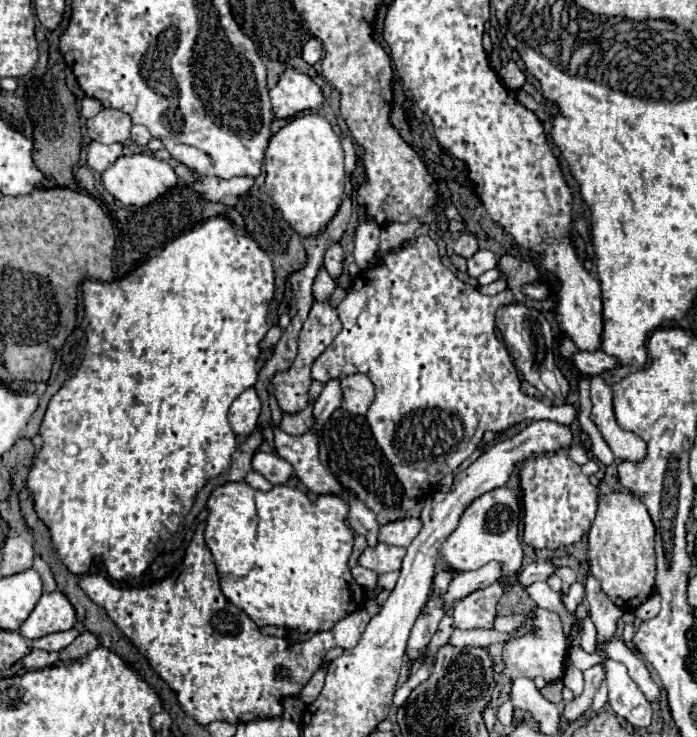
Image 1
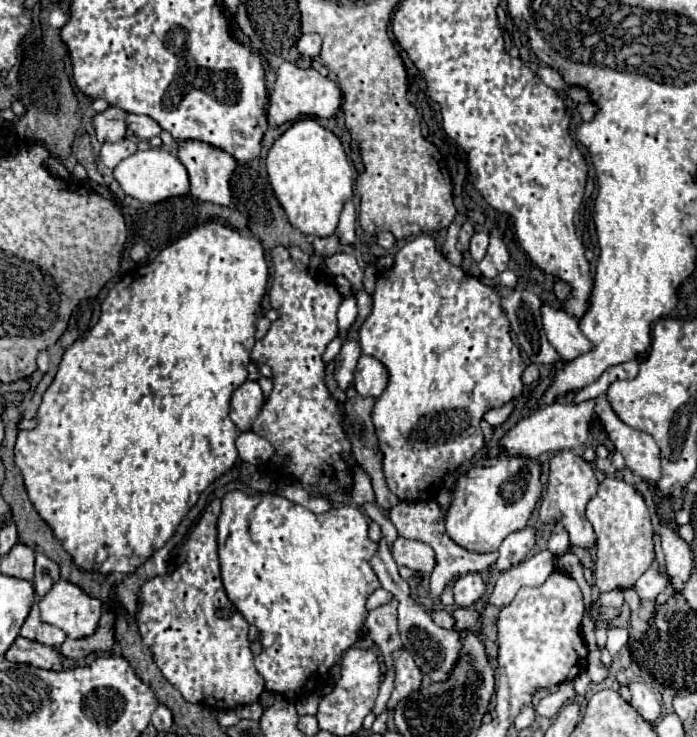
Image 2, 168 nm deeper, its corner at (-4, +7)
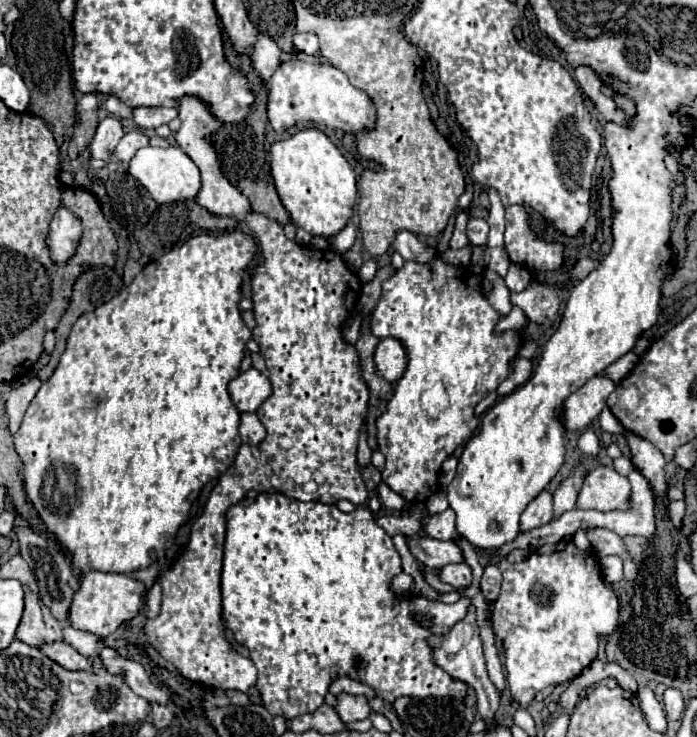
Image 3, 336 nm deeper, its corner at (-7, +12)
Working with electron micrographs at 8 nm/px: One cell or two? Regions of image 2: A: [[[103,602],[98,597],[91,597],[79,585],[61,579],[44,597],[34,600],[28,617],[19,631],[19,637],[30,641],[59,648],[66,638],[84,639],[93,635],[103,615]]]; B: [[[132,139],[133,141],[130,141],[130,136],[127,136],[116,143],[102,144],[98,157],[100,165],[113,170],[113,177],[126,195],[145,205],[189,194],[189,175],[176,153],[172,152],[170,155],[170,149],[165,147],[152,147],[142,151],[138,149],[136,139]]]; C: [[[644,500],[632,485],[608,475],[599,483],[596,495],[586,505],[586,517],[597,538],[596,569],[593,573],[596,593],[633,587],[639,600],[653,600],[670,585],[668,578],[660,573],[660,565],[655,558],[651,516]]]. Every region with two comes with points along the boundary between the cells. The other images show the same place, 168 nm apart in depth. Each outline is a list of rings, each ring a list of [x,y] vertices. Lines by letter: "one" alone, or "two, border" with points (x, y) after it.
A: two, border (38, 599), (39, 617), (44, 622), (57, 626), (67, 637)
B: two, border (139, 150), (126, 156), (112, 169)
C: two, border (655, 558), (650, 563), (650, 566), (633, 583), (633, 586)

